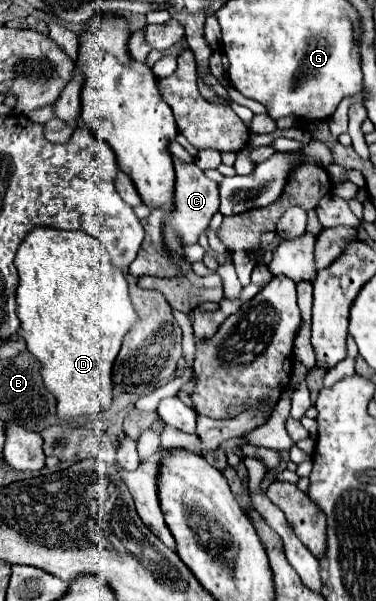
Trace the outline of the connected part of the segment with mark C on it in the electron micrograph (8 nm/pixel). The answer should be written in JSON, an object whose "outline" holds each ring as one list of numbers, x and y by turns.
{"outline":[[173,159,175,163,175,173,177,173,177,183,175,183,175,205,173,211,169,213,167,223,179,233,181,241,185,245,197,243,199,233,207,229,211,217,219,209,219,189,217,183,205,177,205,173,195,165,195,163,181,163,179,159]]}

